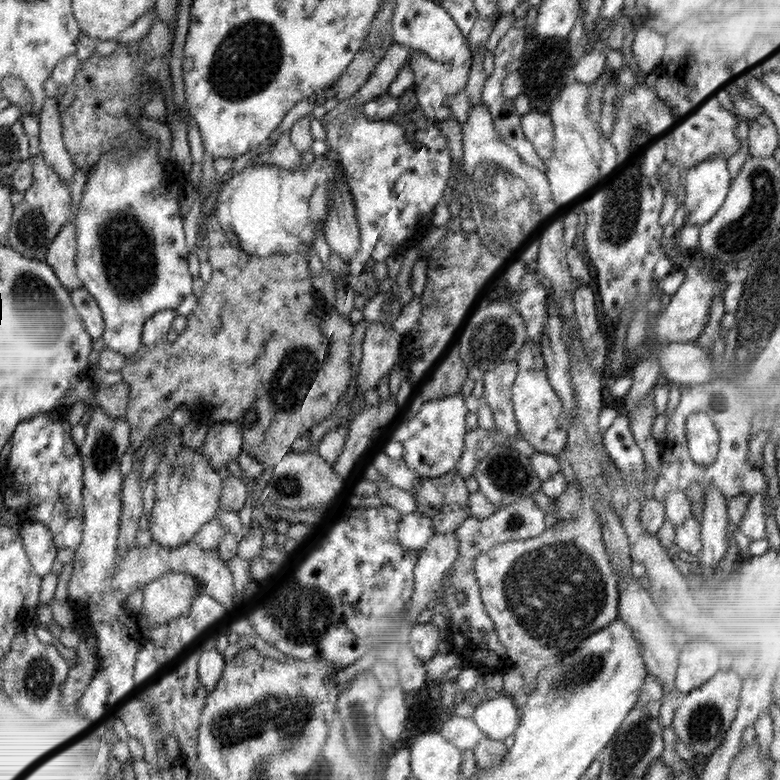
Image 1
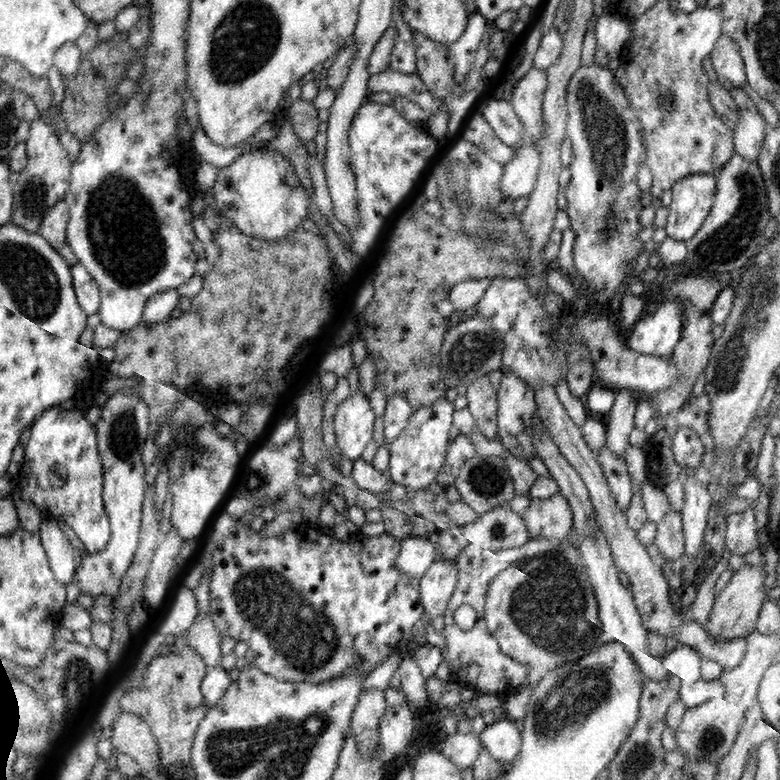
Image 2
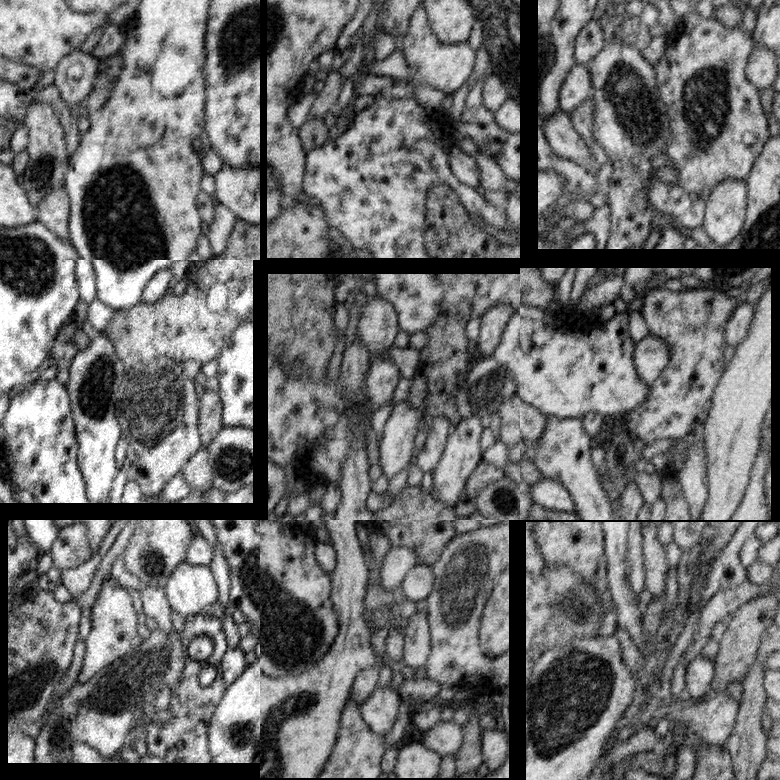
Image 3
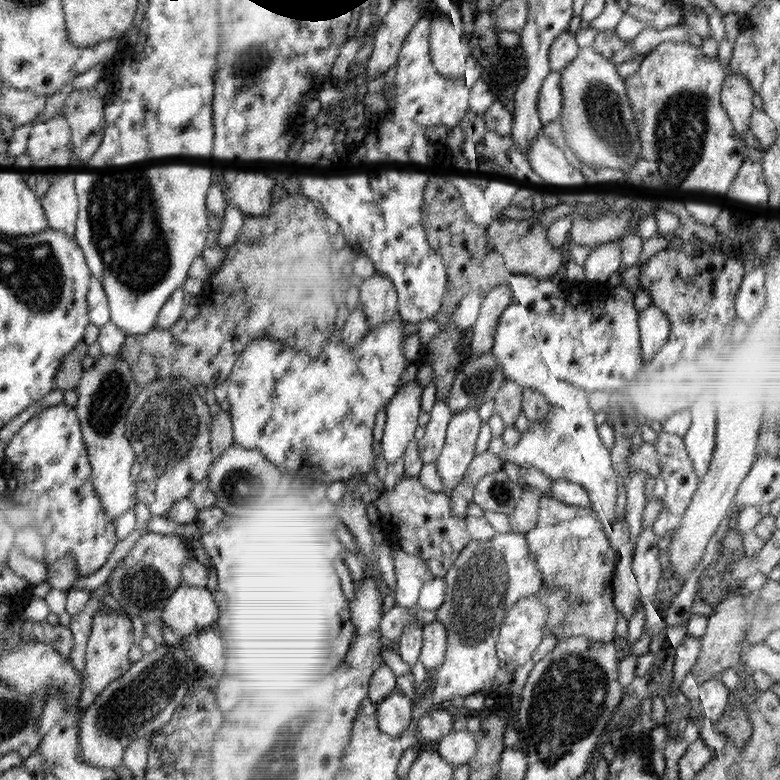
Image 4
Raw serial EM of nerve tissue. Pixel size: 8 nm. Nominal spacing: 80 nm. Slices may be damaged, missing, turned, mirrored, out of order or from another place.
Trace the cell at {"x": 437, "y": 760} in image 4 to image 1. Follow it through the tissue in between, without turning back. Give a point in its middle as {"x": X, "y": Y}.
{"x": 436, "y": 761}

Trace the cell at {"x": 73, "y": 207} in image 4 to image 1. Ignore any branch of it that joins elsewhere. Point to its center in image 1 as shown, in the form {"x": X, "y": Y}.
{"x": 62, "y": 257}

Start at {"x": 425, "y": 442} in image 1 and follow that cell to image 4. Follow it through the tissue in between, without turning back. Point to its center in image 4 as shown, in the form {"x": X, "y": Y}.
{"x": 463, "y": 431}

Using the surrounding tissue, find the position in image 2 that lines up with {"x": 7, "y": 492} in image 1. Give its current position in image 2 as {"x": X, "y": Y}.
{"x": 26, "y": 486}

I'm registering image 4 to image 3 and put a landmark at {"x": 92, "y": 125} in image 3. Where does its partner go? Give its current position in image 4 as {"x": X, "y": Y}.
{"x": 97, "y": 156}

